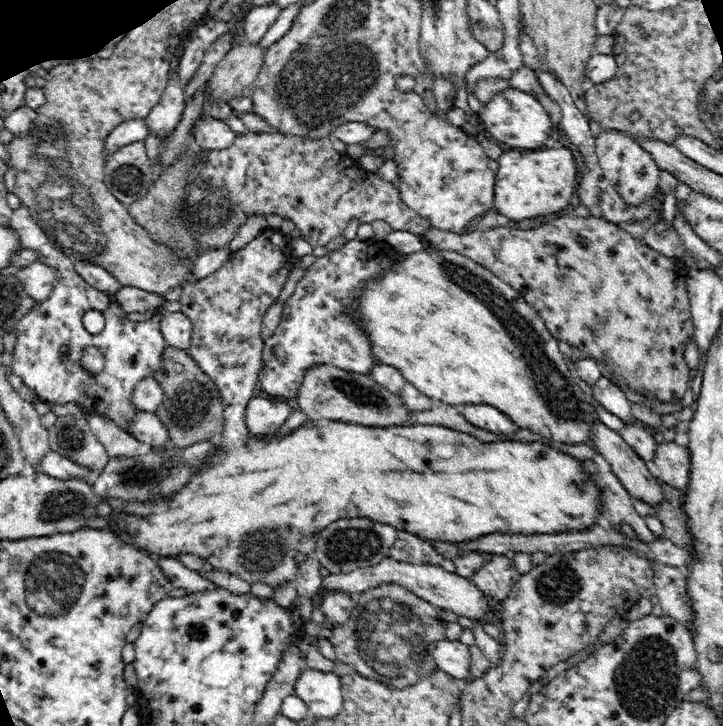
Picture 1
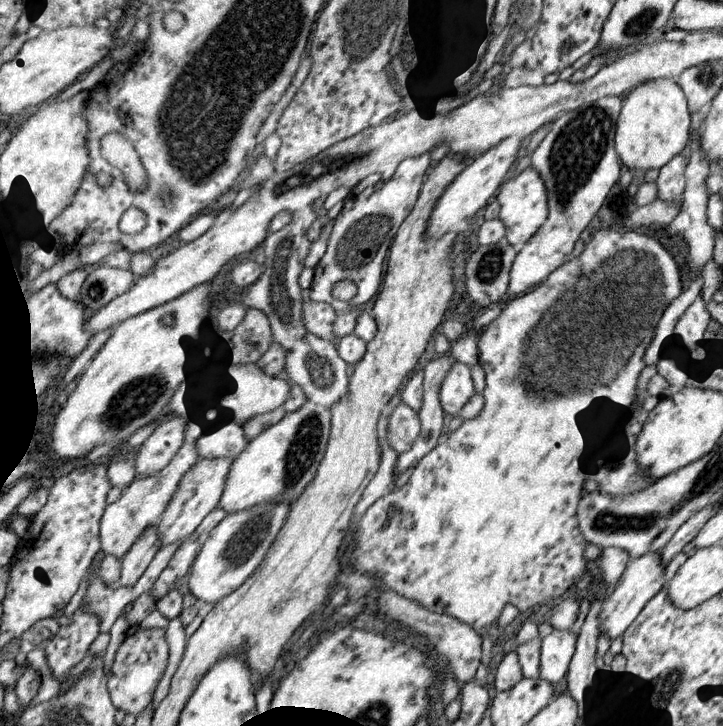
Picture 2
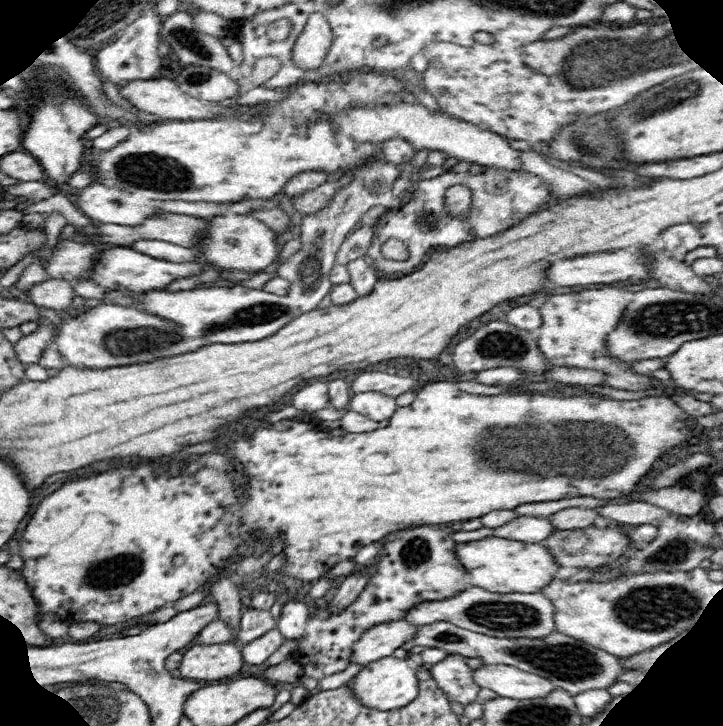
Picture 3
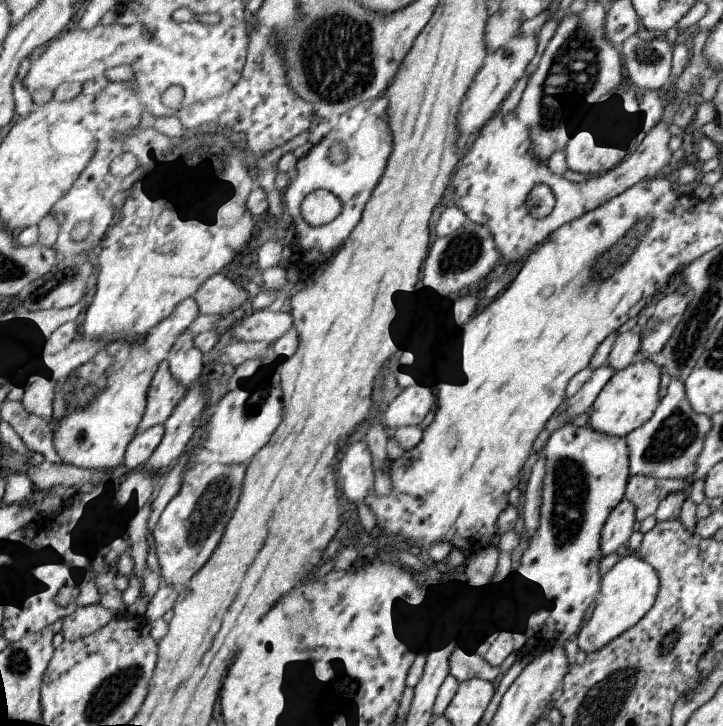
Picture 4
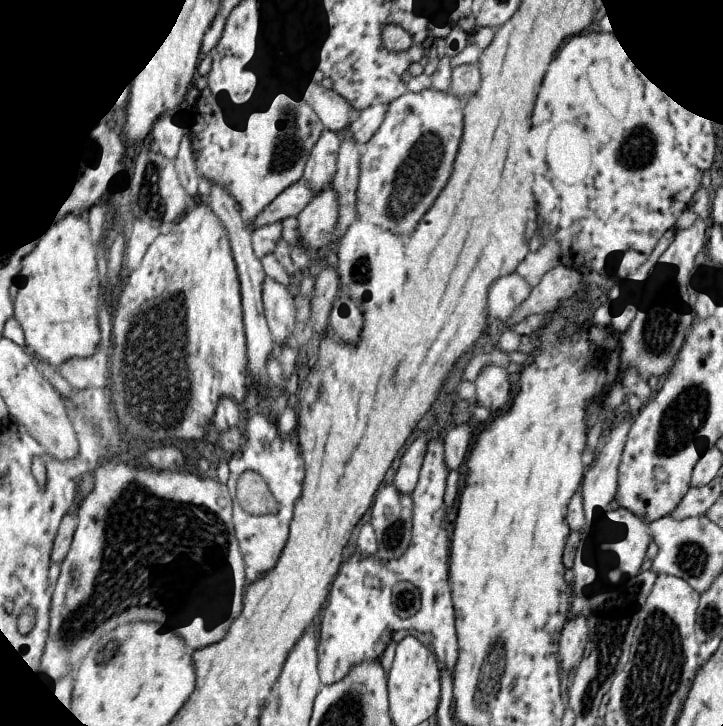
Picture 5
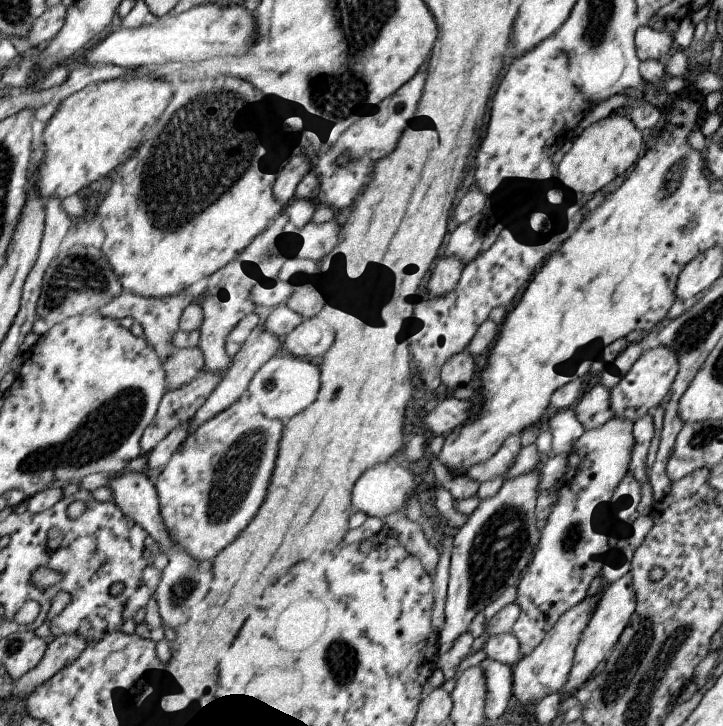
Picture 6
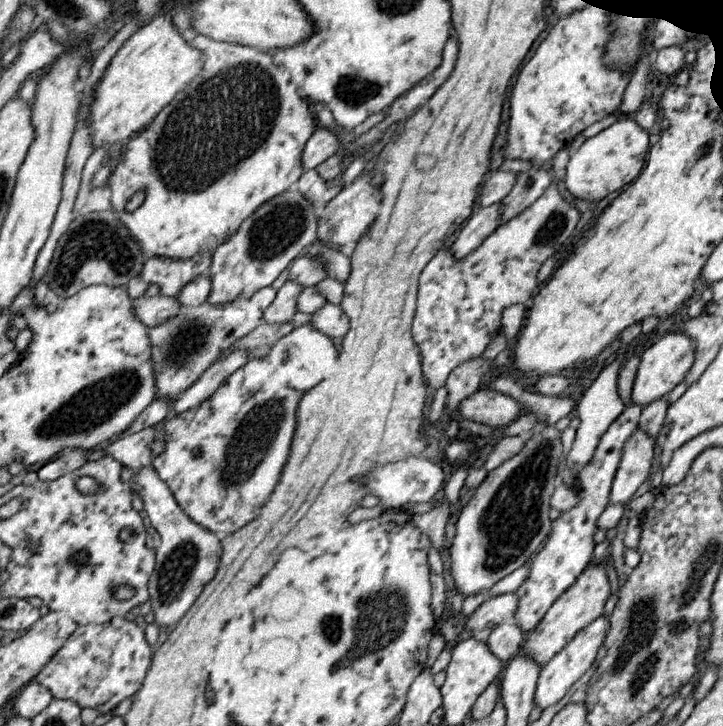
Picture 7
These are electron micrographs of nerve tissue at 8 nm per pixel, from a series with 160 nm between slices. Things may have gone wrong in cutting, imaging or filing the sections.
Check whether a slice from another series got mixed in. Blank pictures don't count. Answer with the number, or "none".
1

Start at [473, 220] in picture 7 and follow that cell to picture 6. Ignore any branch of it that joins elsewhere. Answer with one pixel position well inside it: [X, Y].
[447, 272]

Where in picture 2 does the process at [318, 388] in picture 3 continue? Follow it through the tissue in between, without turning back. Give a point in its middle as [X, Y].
[403, 427]

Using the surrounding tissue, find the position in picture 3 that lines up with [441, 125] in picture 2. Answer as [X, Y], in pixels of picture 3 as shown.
[565, 197]

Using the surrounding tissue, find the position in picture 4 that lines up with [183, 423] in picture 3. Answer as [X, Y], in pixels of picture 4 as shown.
[282, 562]

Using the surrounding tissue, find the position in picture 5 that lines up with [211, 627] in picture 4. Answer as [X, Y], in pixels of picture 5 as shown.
[512, 81]

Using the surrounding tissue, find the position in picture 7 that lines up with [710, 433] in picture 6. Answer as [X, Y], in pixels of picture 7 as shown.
[713, 433]

